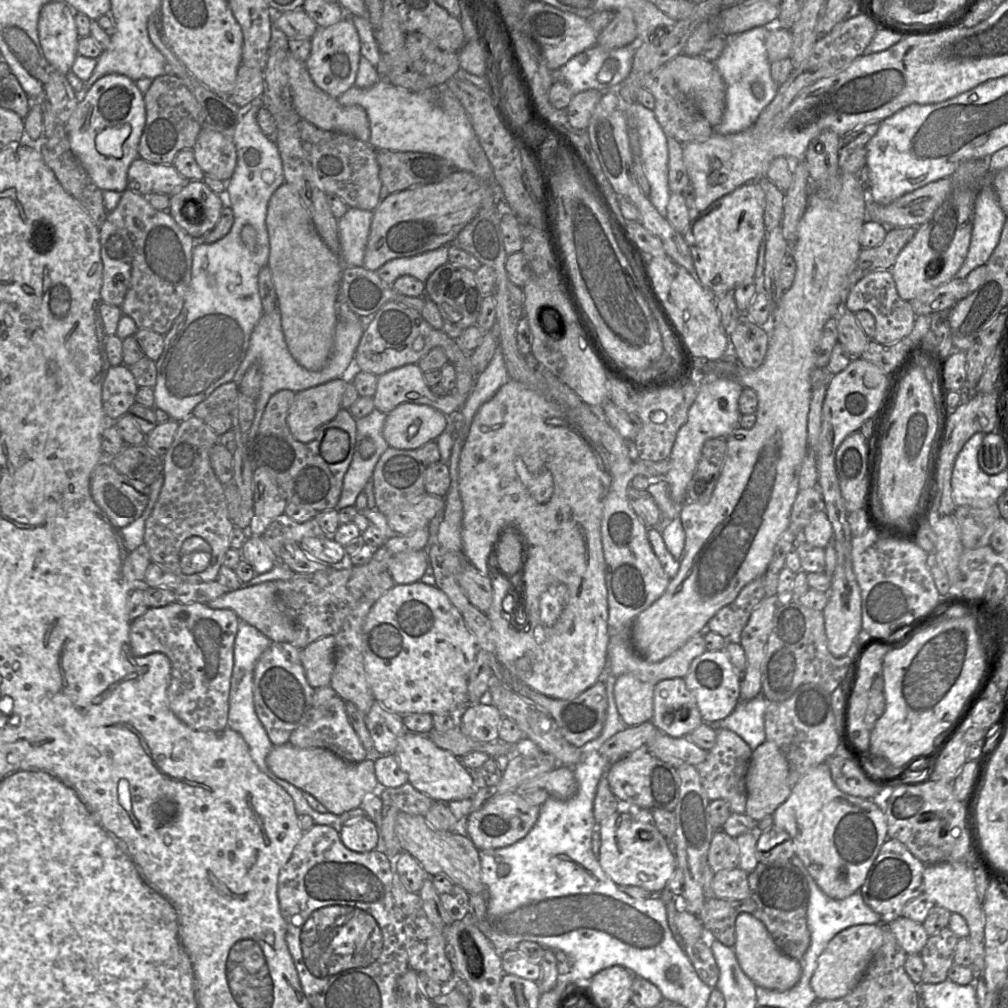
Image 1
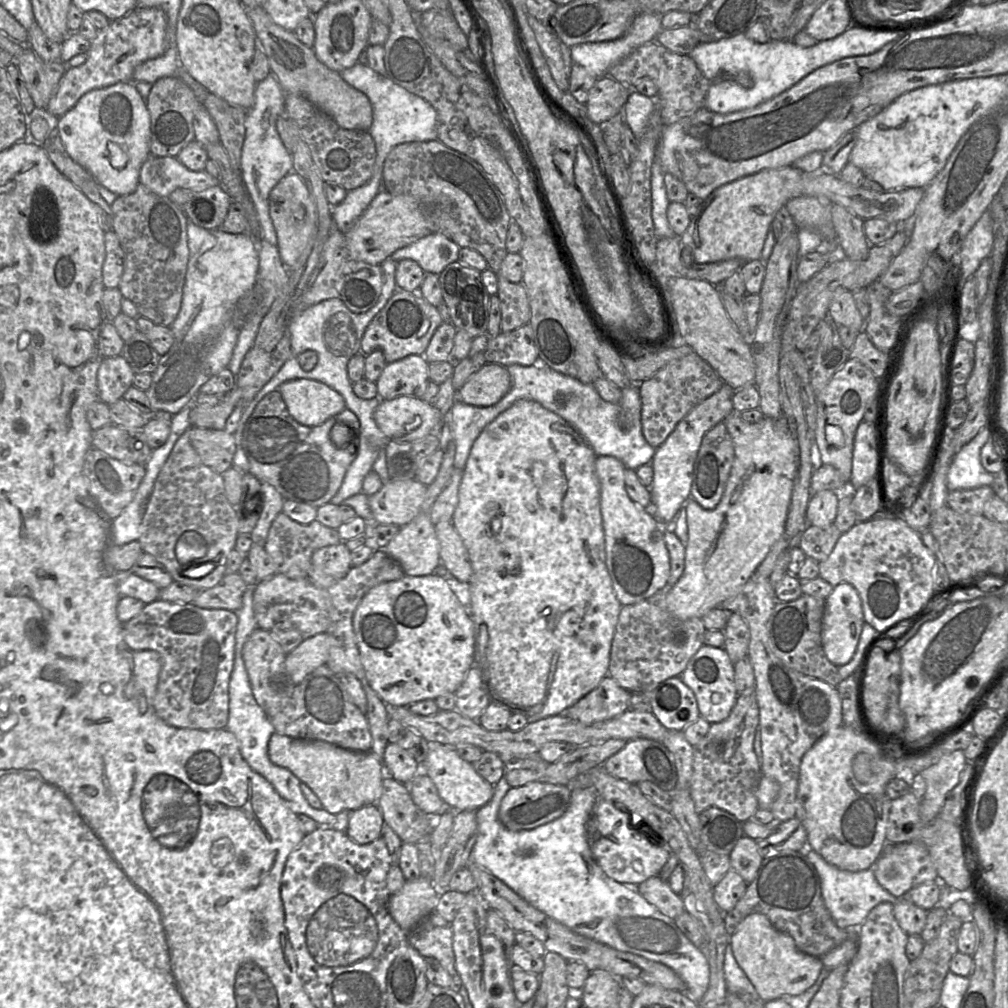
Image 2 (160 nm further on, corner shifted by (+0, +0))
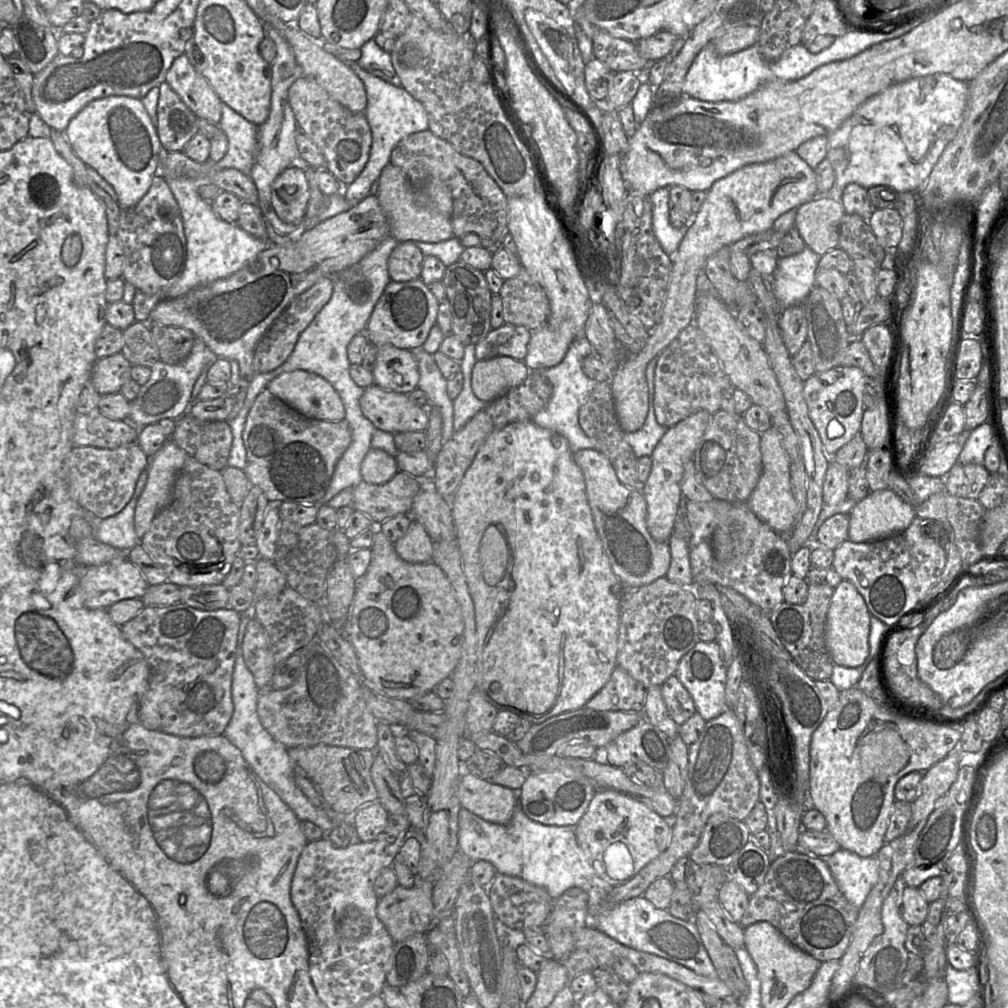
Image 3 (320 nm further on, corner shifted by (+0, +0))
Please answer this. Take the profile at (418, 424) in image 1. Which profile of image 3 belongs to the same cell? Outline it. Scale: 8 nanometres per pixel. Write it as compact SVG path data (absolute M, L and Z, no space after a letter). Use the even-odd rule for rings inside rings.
M376 384L364 388L359 405L376 429L391 434L425 431L428 425L426 407L414 404L407 394L388 391Z

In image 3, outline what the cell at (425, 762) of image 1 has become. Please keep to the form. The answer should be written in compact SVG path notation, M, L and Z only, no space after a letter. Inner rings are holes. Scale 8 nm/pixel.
M462 770L458 797L463 808L496 823L507 824L519 804L518 792Z

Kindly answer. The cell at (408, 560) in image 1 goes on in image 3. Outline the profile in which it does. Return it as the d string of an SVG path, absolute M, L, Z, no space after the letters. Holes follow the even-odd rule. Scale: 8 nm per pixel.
M413 519L407 533L394 543L397 554L412 564L427 563L433 560L433 540L425 527Z

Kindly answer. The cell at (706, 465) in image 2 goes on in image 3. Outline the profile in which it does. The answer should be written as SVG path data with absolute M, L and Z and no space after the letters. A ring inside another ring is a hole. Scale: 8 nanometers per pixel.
M719 409L711 416L693 463L699 481L715 499L747 503L762 473L760 440L761 434L750 429L741 414Z

